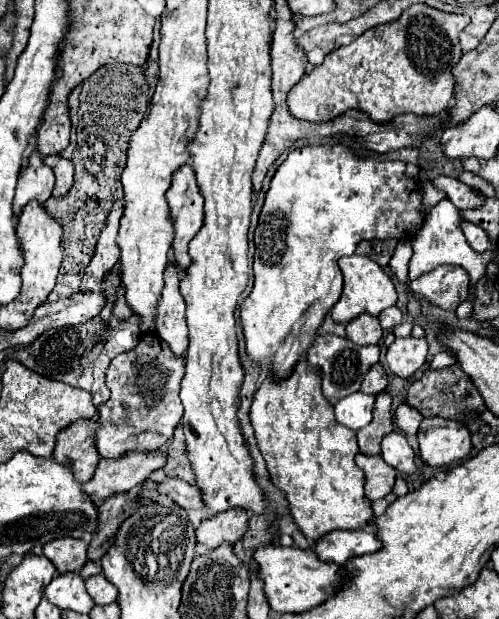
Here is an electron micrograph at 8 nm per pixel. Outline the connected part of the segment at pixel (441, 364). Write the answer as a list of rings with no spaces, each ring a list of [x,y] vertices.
[[[440,352],[432,358],[432,362],[430,362],[430,370],[442,370],[442,368],[448,368],[448,366],[452,366],[452,364],[455,363],[457,363],[456,358],[449,352]]]

